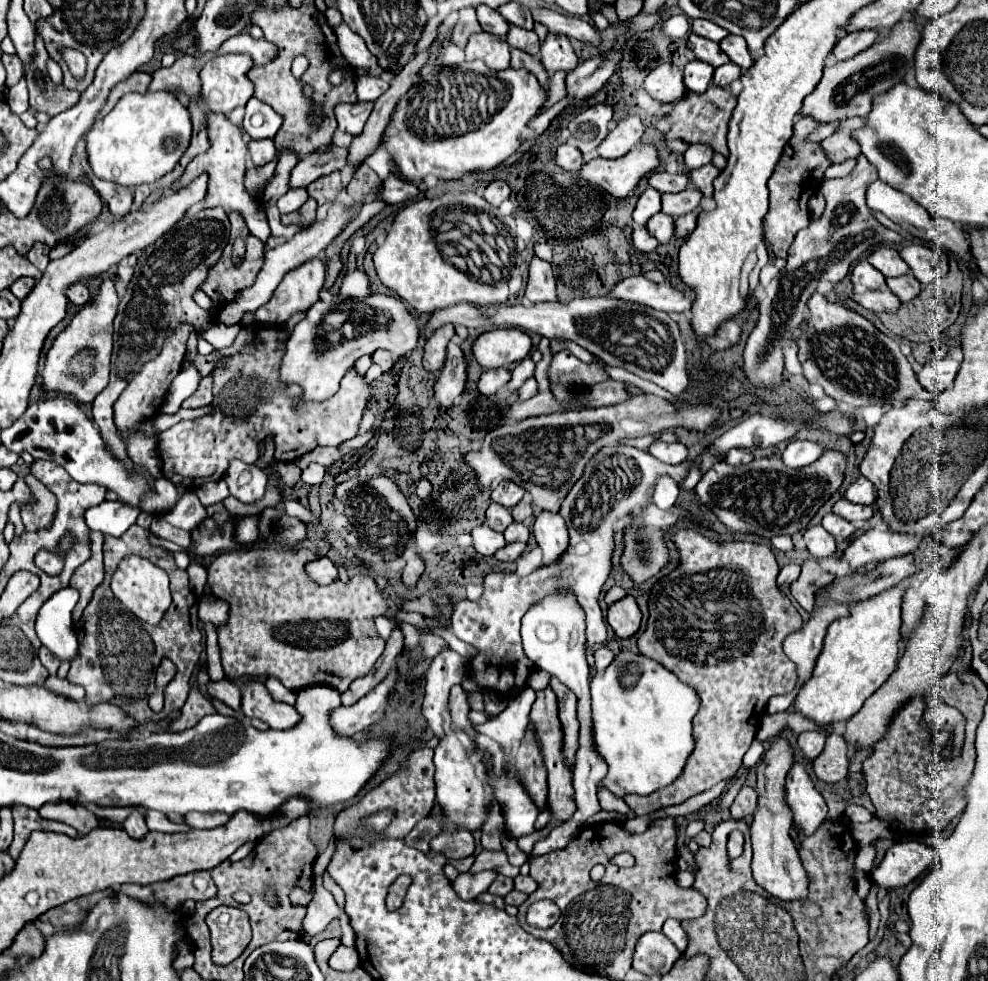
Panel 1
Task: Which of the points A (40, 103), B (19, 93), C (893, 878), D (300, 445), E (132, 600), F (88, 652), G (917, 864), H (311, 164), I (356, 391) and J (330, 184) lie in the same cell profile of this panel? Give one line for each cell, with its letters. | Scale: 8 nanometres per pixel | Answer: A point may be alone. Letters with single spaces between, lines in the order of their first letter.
A
B
C G
D I
E
F
H
J

